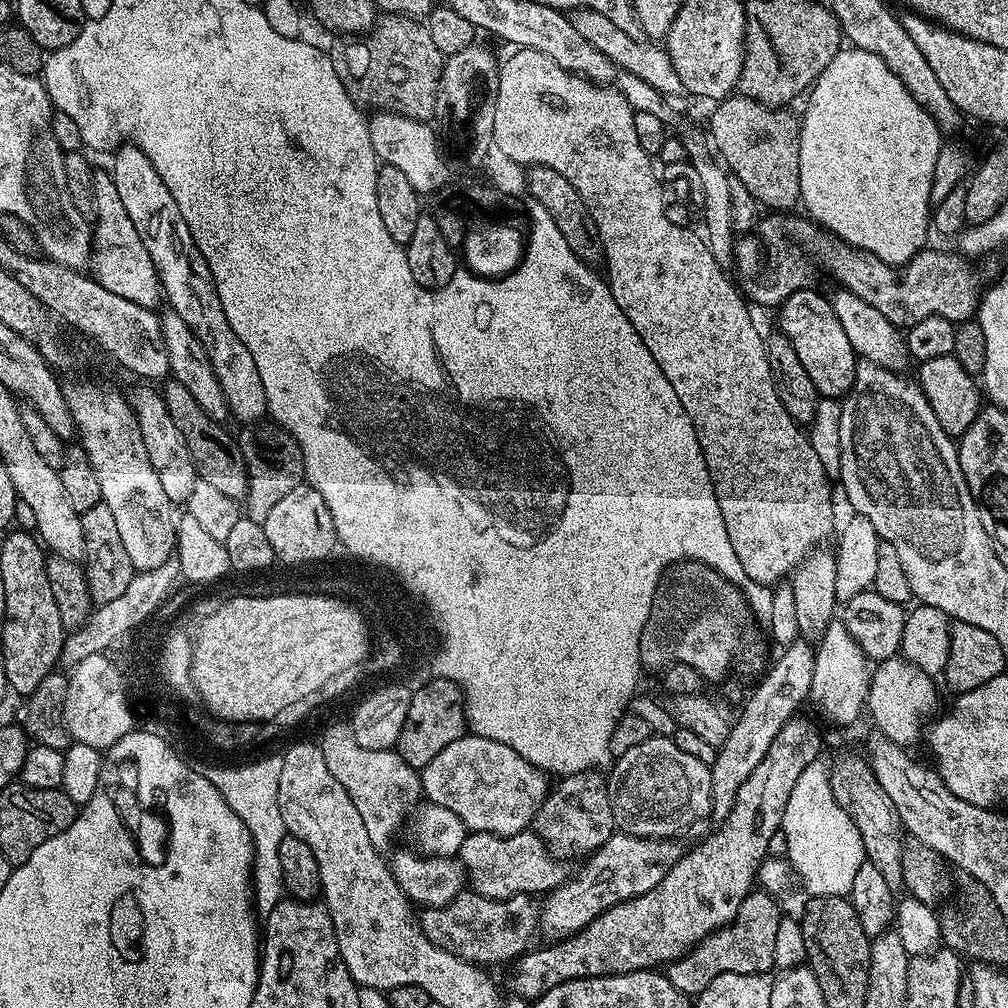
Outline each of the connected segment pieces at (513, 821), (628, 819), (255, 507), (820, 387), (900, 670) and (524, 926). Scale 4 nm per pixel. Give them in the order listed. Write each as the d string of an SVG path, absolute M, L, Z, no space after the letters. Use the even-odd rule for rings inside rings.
M458 748L442 750L420 770L421 791L431 803L445 806L461 818L469 831L494 833L497 836L525 831L535 819L532 808L518 808L518 794L492 790L492 780L476 780L476 758L460 762L456 758Z
M652 735L646 742L638 746L630 746L626 754L615 757L616 765L612 773L607 773L608 797L614 810L614 822L617 829L631 836L667 840L679 837L679 832L687 830L691 824L699 822L703 816L712 816L711 800L711 767L698 762L691 754L686 754L674 746L674 742L666 736Z
M256 422L241 428L244 429L238 432L238 443L248 475L246 516L249 520L263 524L266 514L270 514L270 510L280 499L286 498L286 494L290 494L294 486L305 483L302 450L295 435L275 423Z
M808 287L797 288L794 294L790 294L783 304L779 305L780 324L778 324L778 328L790 338L790 346L794 346L794 351L798 353L802 366L806 366L806 374L810 374L810 382L814 382L817 393L821 397L843 398L851 390L856 377L858 355L854 346L850 346L850 338L846 336L842 322L838 322L838 314L834 314L831 299L827 295L819 296L814 289Z
M893 658L877 663L871 673L866 705L867 715L872 715L876 722L875 727L895 744L912 746L912 743L922 736L920 720L927 721L933 715L931 712L936 704L936 683L937 681L927 672L921 672L919 668L903 659Z
M465 890L459 892L454 899L450 901L446 906L438 906L437 908L424 908L423 911L419 913L418 919L420 921L420 928L426 934L426 938L430 938L430 942L434 942L438 947L446 949L448 952L456 953L458 958L463 960L470 960L473 964L479 964L481 966L489 966L488 964L504 964L507 965L509 962L521 957L525 952L529 951L533 947L536 932L538 936L538 929L540 928L540 914L542 911L541 905L539 903L535 904L533 897L531 895L526 896L511 896L508 900L491 900L485 896L479 896L478 893Z

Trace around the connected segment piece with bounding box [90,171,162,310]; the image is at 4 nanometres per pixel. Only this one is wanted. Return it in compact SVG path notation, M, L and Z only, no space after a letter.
M97 171L93 175L92 193L96 215L92 229L91 275L113 294L130 298L130 302L138 302L143 308L159 309L162 289L150 250L146 250L144 238L138 234L134 222L130 222L130 214L126 214L126 206L122 206L122 198L118 198L118 190L107 171Z

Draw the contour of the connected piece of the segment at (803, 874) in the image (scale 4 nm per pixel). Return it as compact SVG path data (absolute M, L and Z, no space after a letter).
M823 759L810 762L798 783L790 790L790 802L786 802L784 817L780 823L786 859L795 875L808 887L807 895L847 897L854 886L854 874L865 862L862 837L846 812L835 801L830 768Z

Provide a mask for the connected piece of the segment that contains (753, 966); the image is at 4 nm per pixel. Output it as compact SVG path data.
M753 890L742 902L738 914L726 928L719 928L705 940L696 945L692 951L680 960L667 965L668 981L683 996L695 998L699 996L718 974L754 974L763 976L776 968L774 952L778 939L778 926L782 919L780 908L776 905L777 897L763 890Z

